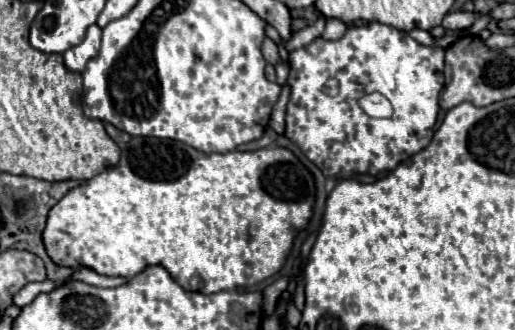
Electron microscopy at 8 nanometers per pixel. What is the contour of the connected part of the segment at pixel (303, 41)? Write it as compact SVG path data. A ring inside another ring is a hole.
M317 19L313 25L301 29L301 31L295 31L293 37L287 41L287 49L293 51L293 49L299 49L303 45L309 45L313 39L317 39L321 33L323 33L323 27L325 27L325 19Z

